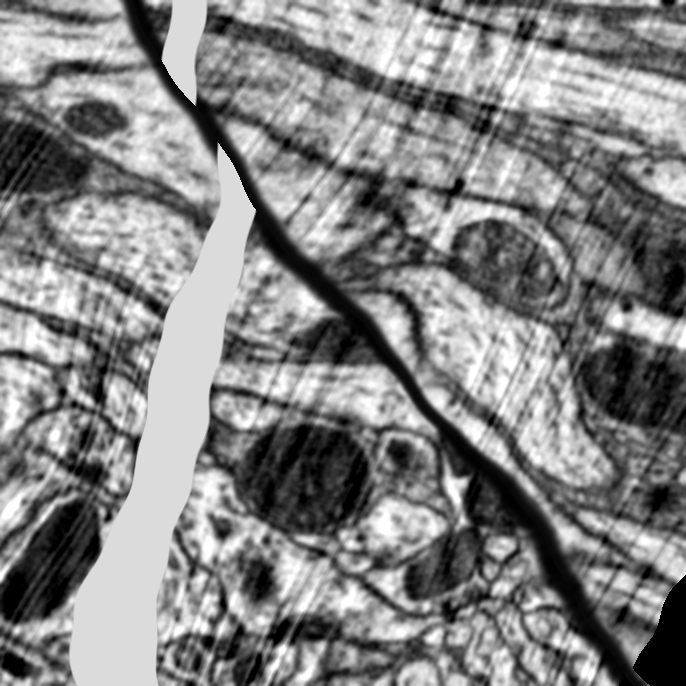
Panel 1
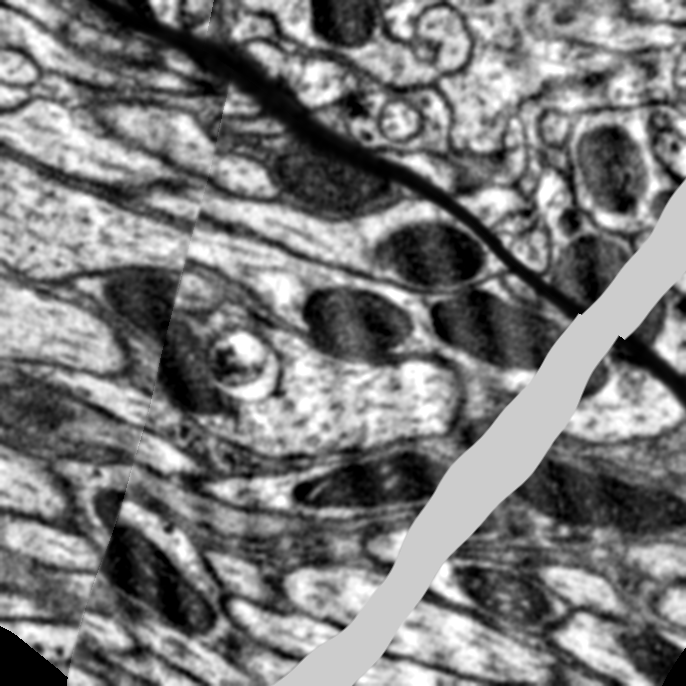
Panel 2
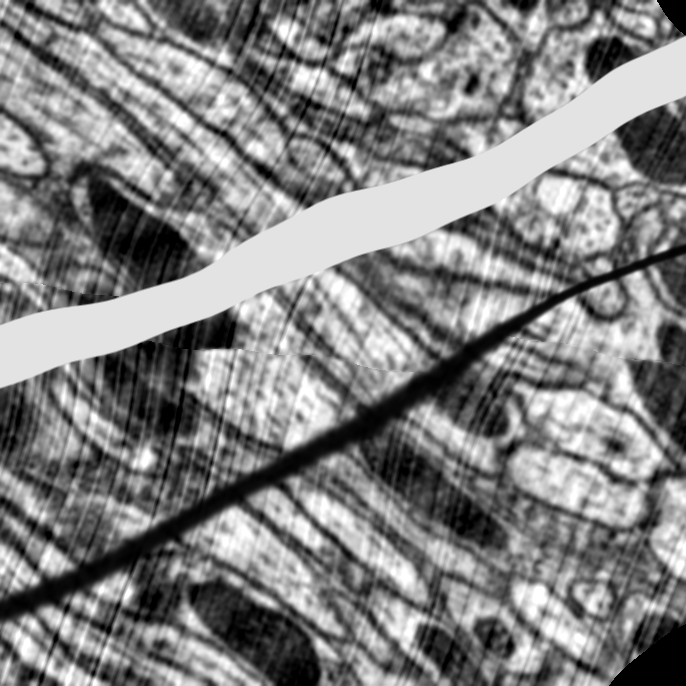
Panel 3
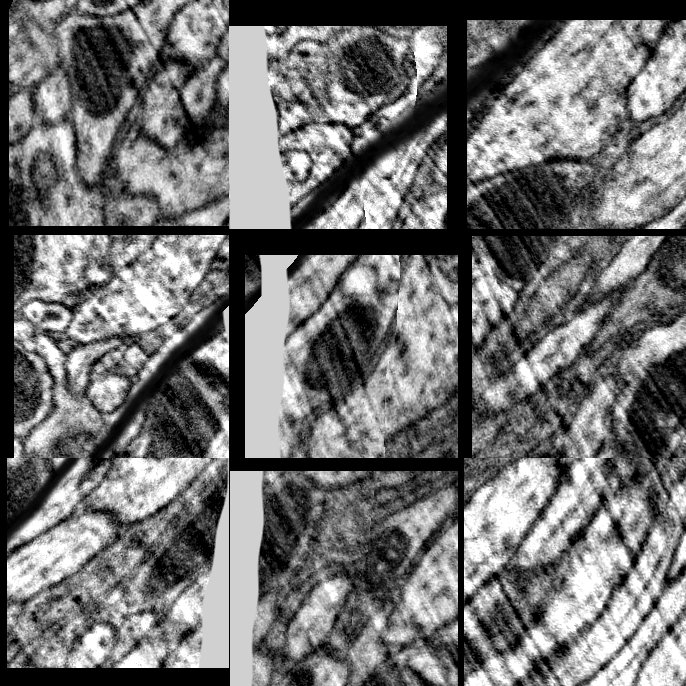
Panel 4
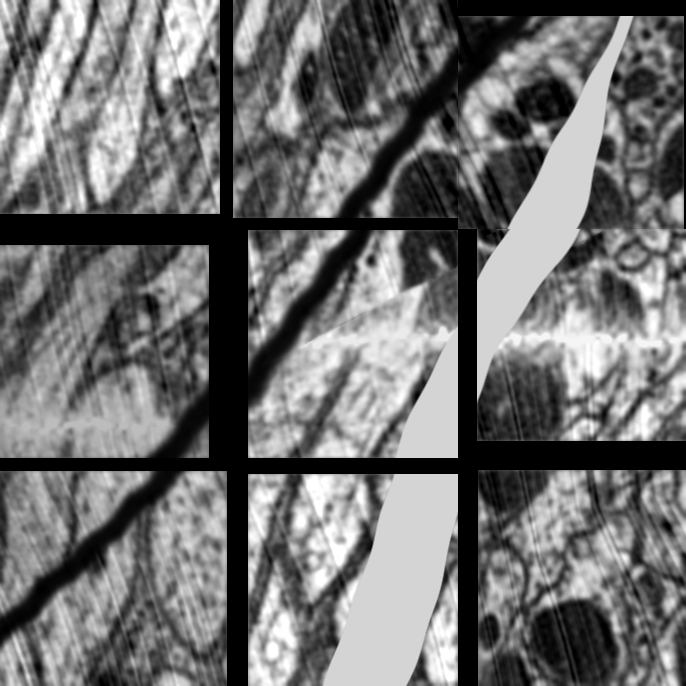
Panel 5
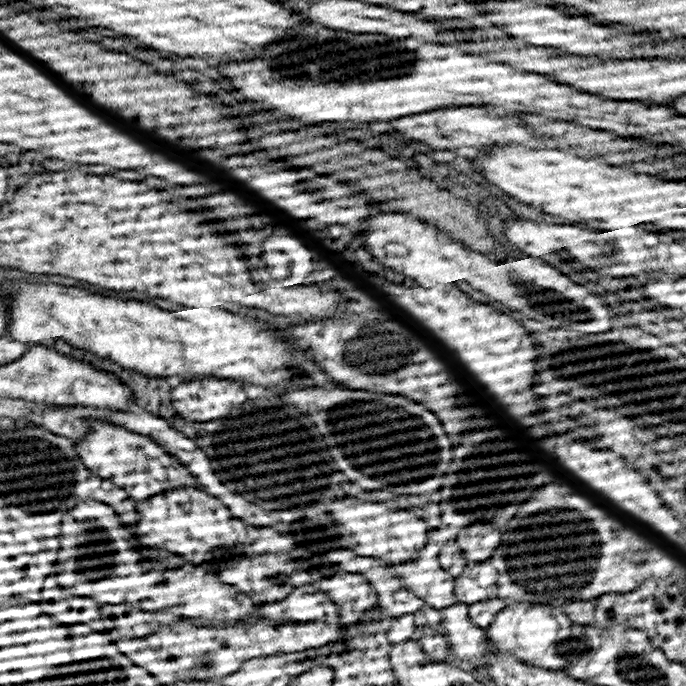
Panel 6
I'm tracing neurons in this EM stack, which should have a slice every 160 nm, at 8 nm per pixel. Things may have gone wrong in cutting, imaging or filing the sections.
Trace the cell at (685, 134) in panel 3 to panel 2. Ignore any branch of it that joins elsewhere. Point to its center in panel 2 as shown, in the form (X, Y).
(509, 63)

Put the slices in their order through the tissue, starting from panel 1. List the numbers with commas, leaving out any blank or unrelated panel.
1, 5, 6, 2, 4, 3

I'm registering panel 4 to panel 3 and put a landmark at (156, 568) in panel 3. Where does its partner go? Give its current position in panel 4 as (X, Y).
(601, 499)

